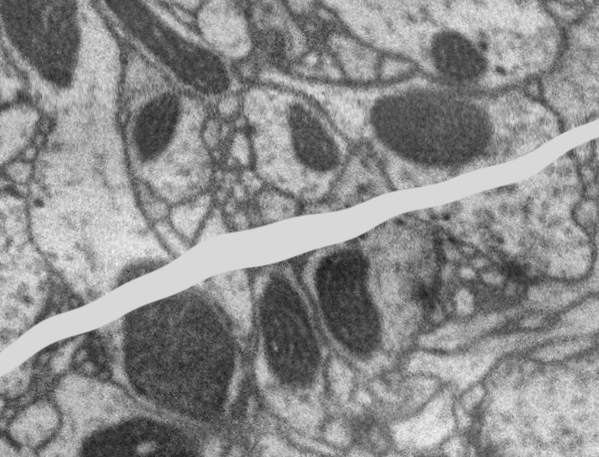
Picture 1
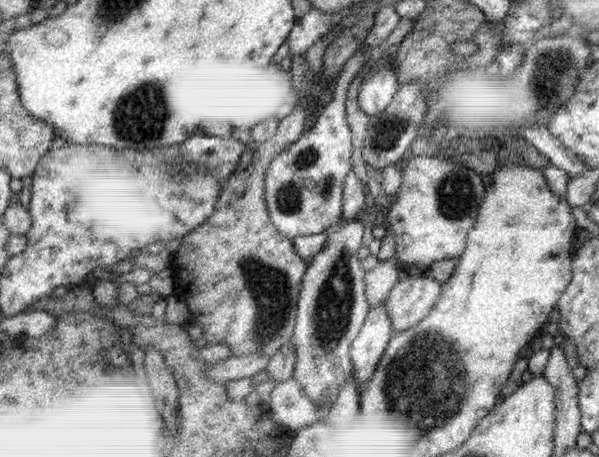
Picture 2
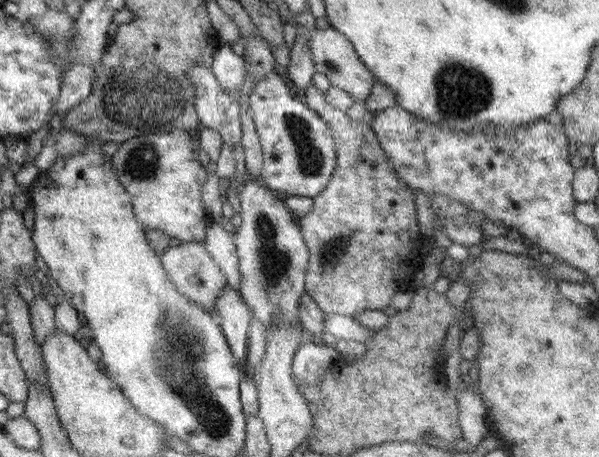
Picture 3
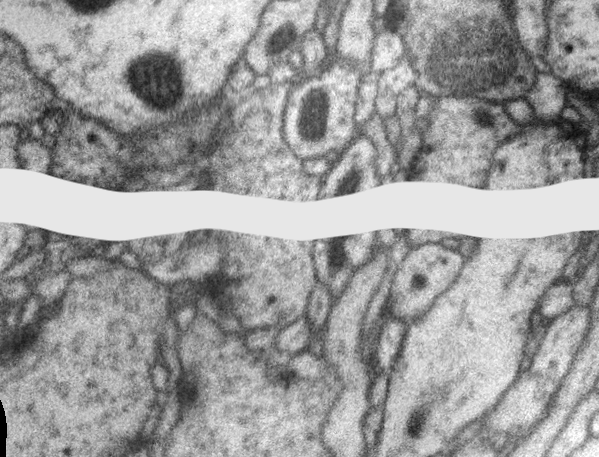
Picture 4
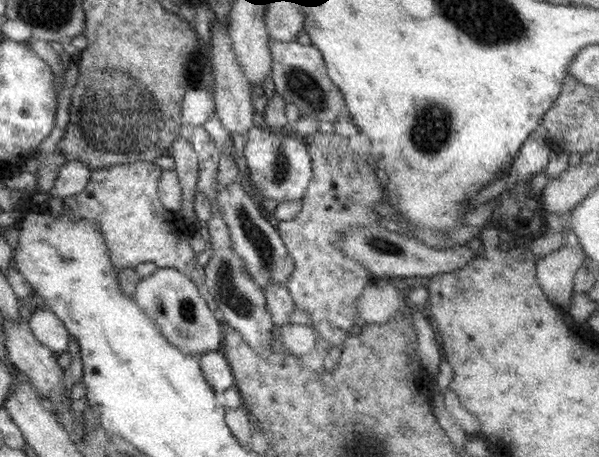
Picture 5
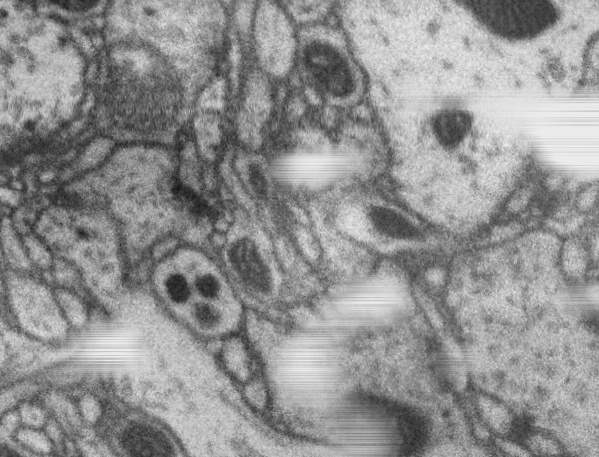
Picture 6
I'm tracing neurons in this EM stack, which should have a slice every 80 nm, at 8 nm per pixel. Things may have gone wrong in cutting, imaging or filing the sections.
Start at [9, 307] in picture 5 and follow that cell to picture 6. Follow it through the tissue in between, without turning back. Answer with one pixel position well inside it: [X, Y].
[9, 241]

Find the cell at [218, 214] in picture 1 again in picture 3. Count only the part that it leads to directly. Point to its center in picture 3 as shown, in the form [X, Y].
[234, 314]

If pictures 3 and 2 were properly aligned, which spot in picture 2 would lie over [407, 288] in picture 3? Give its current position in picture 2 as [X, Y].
[195, 320]

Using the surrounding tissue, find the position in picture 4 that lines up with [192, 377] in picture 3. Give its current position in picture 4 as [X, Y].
[434, 374]

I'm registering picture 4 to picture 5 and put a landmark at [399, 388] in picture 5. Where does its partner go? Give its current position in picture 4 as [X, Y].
[208, 398]

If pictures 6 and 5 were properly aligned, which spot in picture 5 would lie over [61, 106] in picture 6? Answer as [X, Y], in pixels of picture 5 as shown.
[38, 130]

